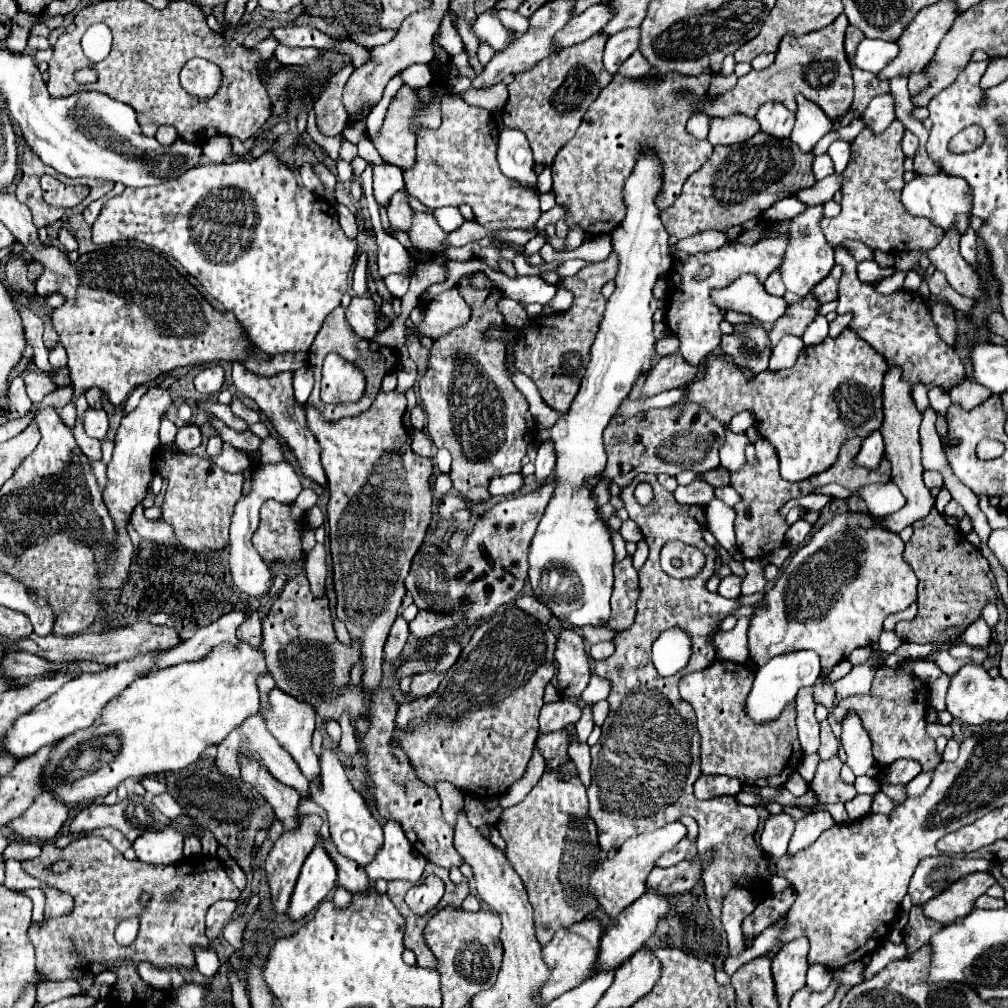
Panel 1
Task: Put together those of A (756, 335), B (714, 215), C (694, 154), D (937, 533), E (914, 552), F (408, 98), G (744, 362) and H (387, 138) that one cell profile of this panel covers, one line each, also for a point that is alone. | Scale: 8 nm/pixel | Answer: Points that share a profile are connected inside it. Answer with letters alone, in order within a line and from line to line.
A G
B
C
D E
F H

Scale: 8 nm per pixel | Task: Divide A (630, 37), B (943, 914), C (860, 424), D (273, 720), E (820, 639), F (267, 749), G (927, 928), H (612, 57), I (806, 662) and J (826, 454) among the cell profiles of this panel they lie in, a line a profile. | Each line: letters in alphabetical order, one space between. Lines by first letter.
A H
B
C J
D
E
F
G
I

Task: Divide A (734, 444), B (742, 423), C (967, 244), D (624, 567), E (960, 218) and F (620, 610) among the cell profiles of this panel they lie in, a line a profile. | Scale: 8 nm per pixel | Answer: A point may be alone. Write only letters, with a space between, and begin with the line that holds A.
A
B
C
D F
E

